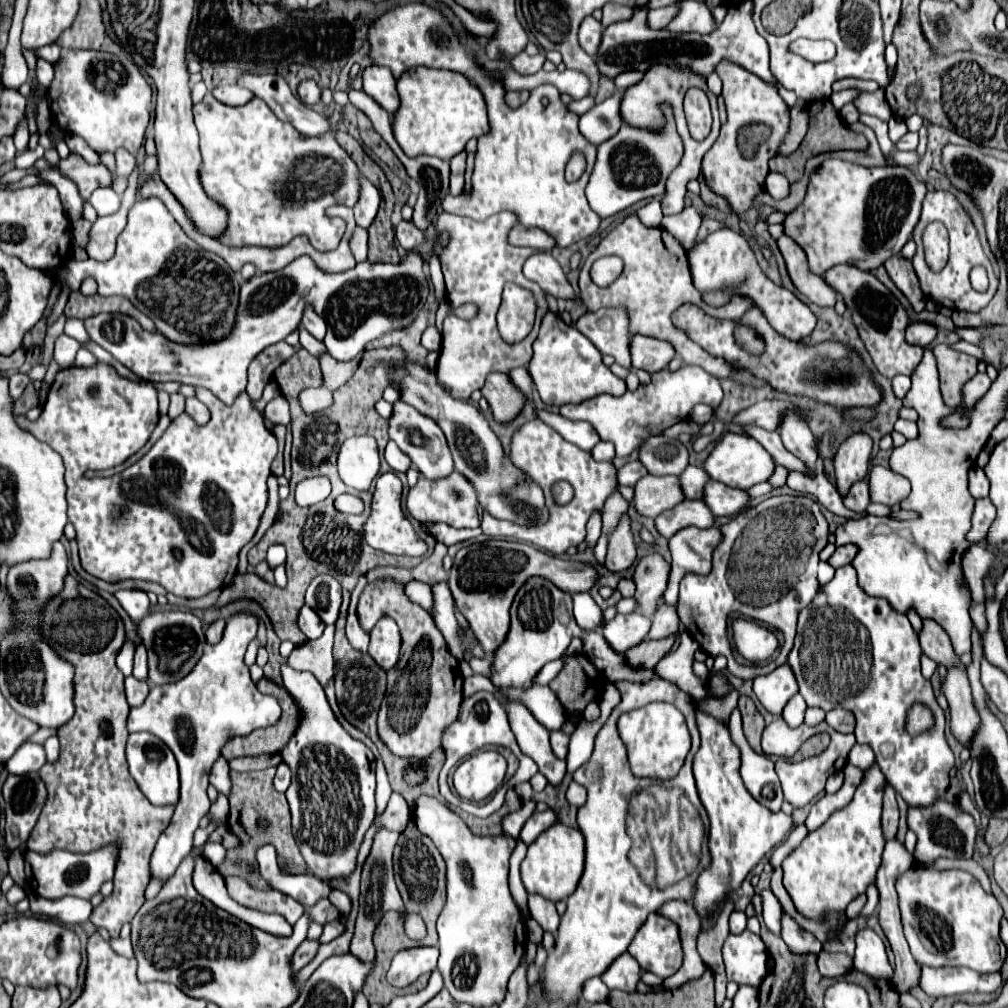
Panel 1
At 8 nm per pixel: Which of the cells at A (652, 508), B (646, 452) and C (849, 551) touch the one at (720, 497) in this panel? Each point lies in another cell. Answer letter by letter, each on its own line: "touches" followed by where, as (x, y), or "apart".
A: apart
B: apart
C: apart

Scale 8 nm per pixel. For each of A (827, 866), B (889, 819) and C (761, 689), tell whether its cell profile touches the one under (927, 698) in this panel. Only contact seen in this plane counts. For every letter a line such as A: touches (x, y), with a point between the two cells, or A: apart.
A: touches (881, 771)
B: touches (892, 787)
C: touches (794, 676)

